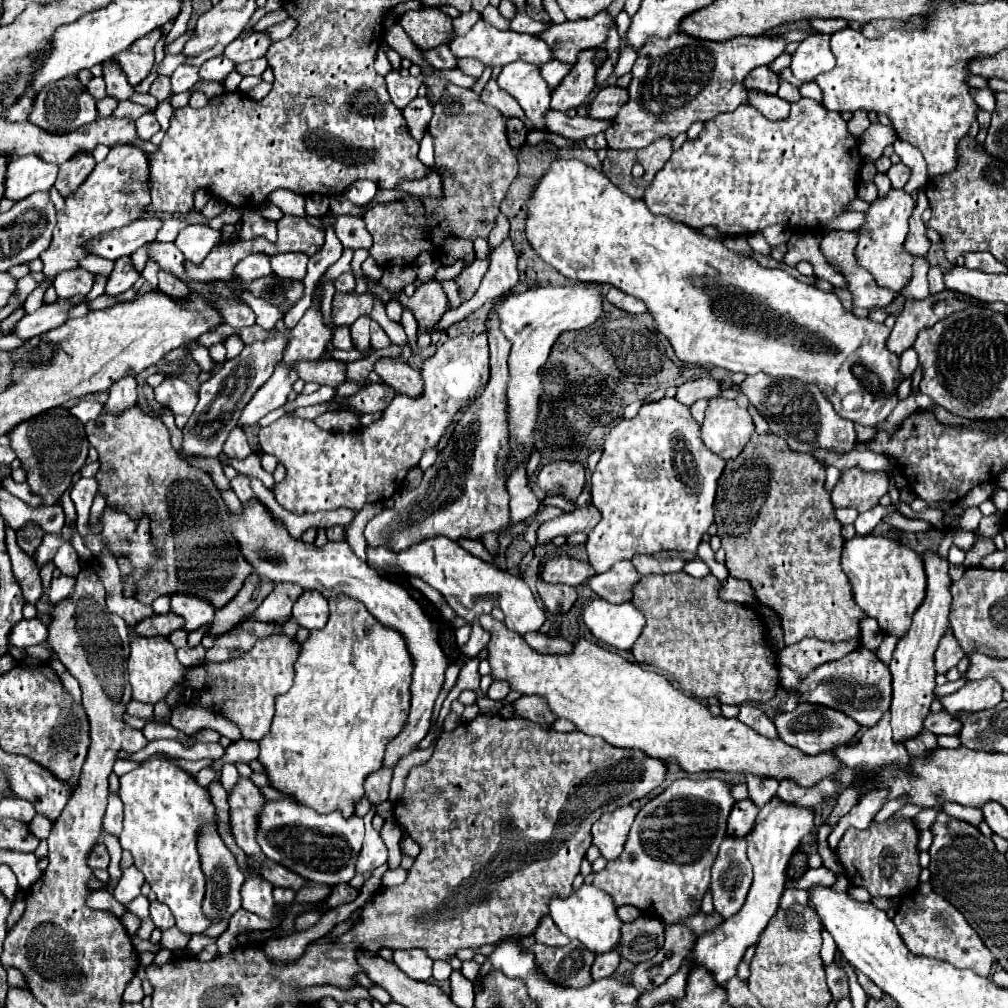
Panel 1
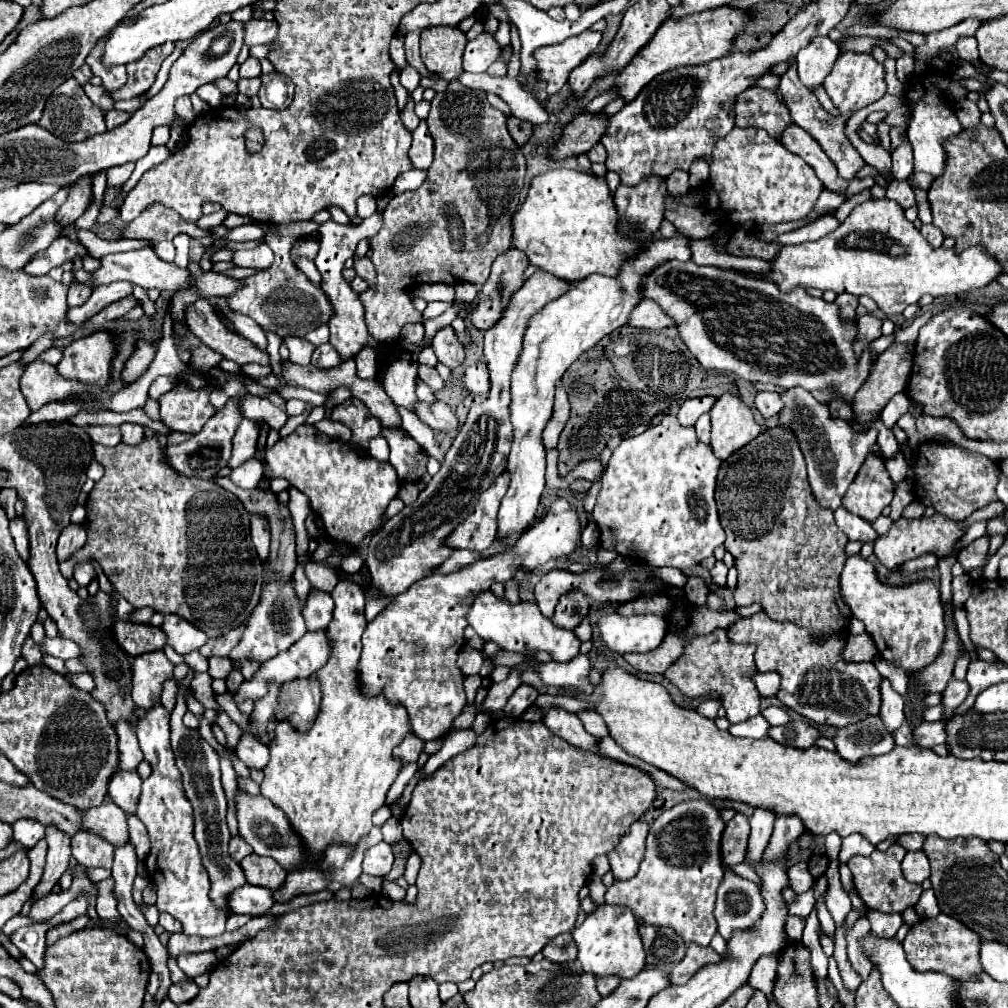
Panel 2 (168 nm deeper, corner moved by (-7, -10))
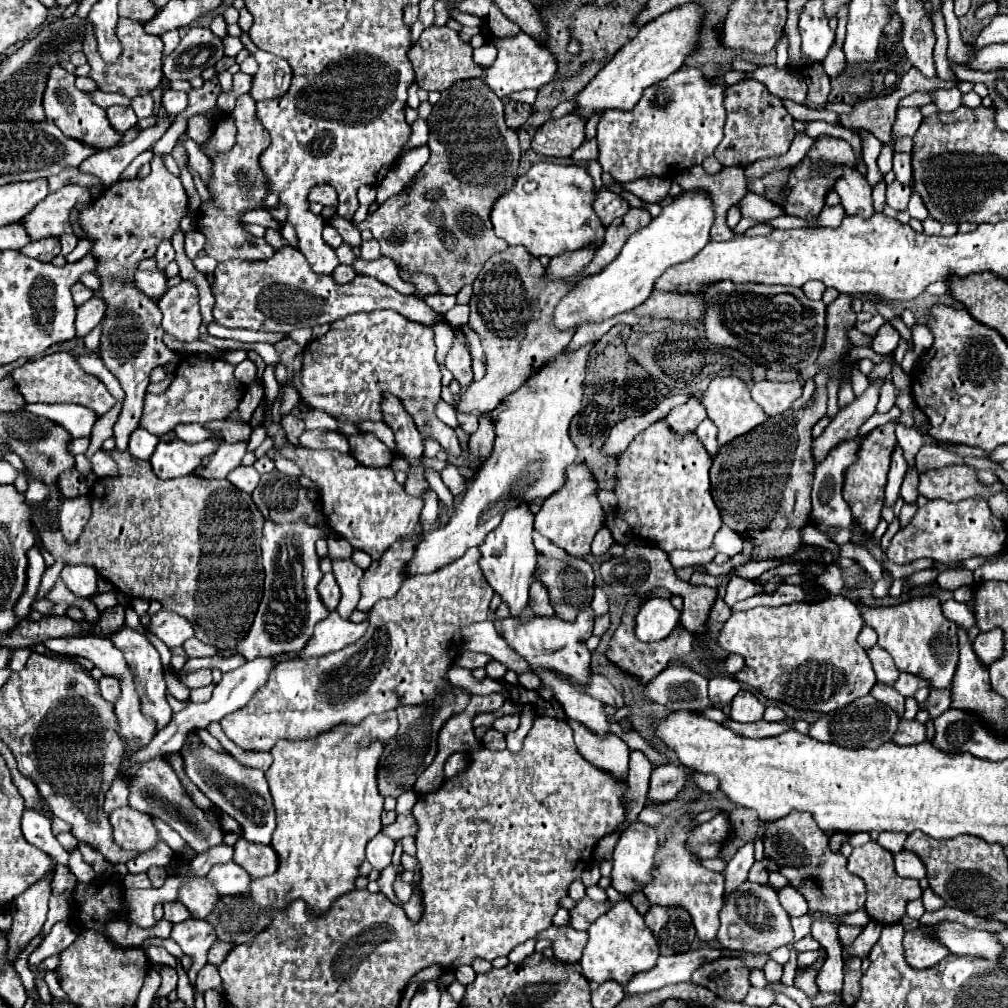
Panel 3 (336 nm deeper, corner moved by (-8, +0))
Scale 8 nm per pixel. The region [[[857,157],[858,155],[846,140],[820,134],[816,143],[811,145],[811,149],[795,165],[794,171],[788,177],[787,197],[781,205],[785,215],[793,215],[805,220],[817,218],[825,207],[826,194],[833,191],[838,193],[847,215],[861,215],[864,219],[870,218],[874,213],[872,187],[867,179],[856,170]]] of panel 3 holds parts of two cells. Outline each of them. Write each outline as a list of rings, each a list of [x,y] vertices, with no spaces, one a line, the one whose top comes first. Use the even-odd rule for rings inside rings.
[[[820,134],[816,143],[811,145],[811,149],[804,158],[795,165],[794,171],[788,177],[787,197],[781,208],[785,215],[793,215],[801,219],[808,220],[817,218],[825,207],[826,194],[831,192],[835,183],[839,180],[843,167],[856,168],[855,162],[858,155],[846,140],[831,137],[827,134]]]
[[[843,167],[832,190],[838,193],[847,215],[868,219],[874,213],[872,187],[856,168]]]

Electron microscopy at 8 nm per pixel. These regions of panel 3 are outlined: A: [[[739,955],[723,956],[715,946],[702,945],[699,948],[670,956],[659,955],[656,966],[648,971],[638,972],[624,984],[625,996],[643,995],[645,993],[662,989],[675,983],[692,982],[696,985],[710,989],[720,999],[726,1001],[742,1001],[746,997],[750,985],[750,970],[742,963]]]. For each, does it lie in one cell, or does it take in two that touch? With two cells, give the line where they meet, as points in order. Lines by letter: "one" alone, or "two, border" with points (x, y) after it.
A: two, border (722, 956), (706, 960), (690, 976), (691, 980)

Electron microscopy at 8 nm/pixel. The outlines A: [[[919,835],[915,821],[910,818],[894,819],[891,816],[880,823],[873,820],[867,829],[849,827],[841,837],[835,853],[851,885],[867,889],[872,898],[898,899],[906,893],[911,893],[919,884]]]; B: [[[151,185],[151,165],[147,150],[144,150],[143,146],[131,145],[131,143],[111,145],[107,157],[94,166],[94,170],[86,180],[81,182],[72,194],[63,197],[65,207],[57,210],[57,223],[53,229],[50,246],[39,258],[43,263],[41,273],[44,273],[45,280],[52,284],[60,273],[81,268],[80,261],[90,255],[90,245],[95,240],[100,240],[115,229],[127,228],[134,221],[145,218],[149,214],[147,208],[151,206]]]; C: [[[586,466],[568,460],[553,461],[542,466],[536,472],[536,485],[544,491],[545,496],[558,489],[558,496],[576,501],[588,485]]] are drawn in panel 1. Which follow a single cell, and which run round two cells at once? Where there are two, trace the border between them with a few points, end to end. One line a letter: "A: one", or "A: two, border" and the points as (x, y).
A: one
B: one
C: one

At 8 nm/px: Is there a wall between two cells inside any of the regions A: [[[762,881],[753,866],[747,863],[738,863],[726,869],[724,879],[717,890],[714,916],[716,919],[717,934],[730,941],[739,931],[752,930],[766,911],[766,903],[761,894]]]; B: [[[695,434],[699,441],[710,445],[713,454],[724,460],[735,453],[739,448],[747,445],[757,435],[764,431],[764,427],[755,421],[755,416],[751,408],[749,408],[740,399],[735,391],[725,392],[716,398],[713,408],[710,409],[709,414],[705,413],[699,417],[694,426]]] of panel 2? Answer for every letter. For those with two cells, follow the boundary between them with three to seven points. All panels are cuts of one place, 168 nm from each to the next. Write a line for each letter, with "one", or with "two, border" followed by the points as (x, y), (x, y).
A: two, border (728, 868), (735, 874), (753, 881), (759, 887)
B: two, border (708, 414), (710, 429), (710, 444)

